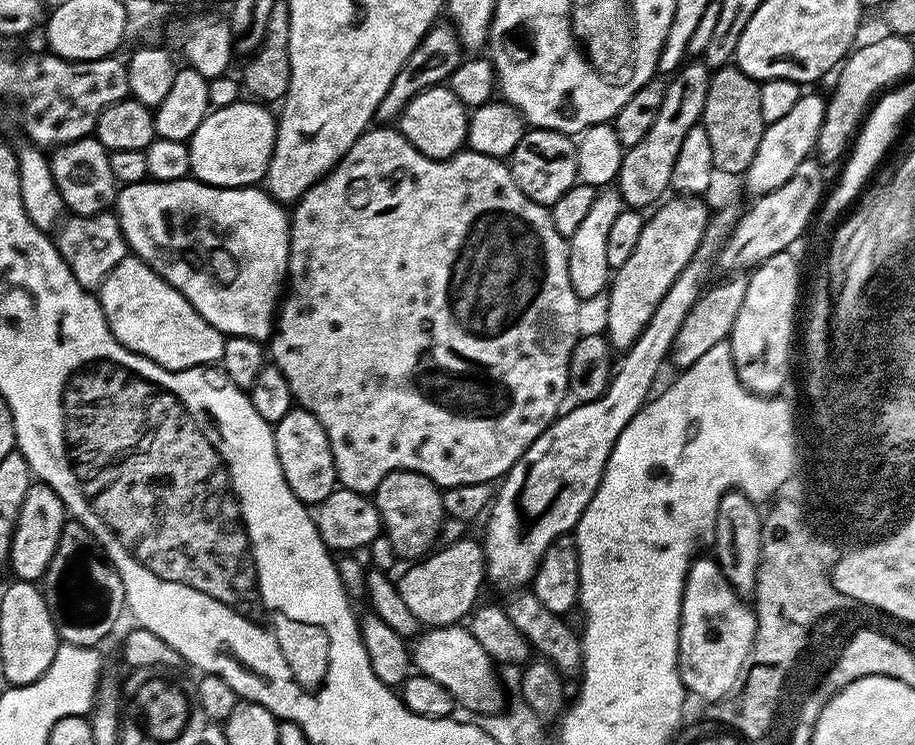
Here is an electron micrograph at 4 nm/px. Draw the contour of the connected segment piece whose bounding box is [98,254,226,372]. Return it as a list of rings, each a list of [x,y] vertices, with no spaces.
[[[135,254],[124,256],[122,262],[106,274],[98,289],[98,299],[114,338],[134,354],[150,358],[150,362],[166,370],[181,372],[223,361],[224,333],[210,326],[183,294]]]

